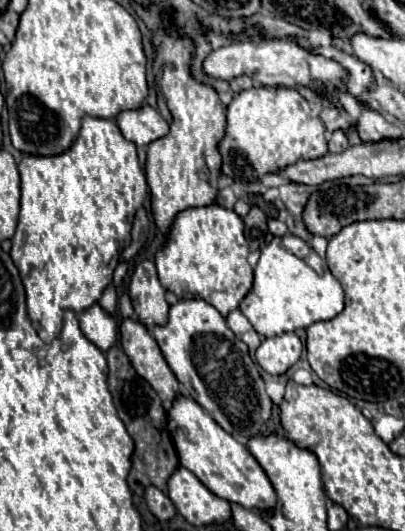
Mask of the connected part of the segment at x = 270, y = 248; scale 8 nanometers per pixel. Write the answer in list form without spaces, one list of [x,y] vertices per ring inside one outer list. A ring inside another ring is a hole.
[[[286,234],[274,238],[260,250],[252,290],[238,308],[260,336],[278,336],[308,328],[320,320],[332,320],[344,310],[344,290],[330,274],[326,262],[302,238]]]

